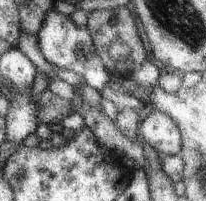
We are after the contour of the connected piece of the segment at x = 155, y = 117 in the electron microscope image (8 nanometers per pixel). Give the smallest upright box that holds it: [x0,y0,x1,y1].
[139,110,182,156]

